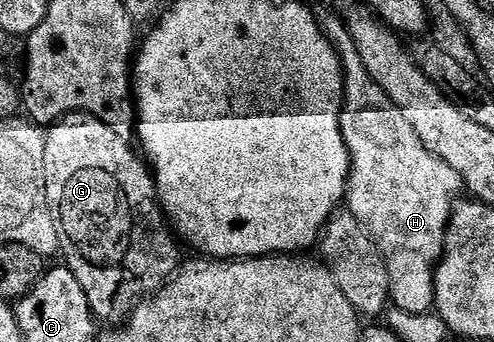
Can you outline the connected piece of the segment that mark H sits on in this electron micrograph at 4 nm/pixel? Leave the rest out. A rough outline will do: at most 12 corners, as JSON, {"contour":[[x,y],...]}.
{"contour":[[342,59],[348,211],[377,241],[393,308],[434,309],[463,179],[360,63]]}

